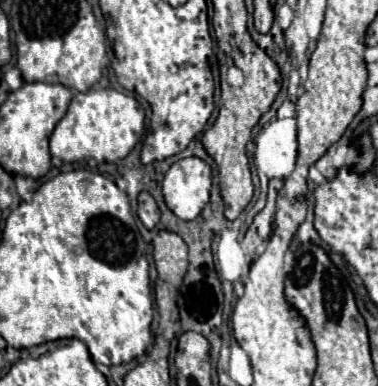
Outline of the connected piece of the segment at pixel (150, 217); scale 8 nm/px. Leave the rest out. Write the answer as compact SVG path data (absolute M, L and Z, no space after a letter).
M141 193L139 195L139 209L137 209L139 219L143 221L143 225L147 229L153 229L159 223L159 209L155 199L149 193Z

